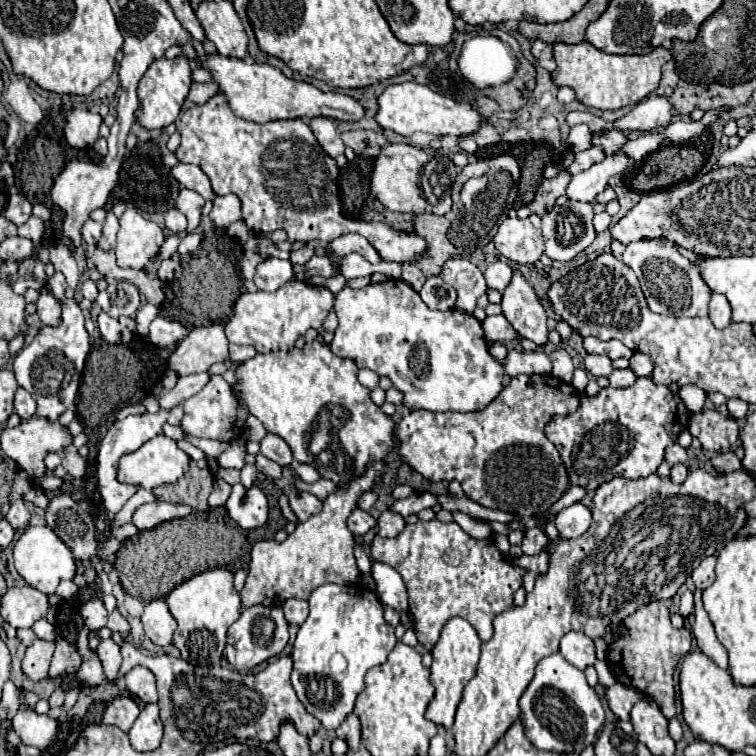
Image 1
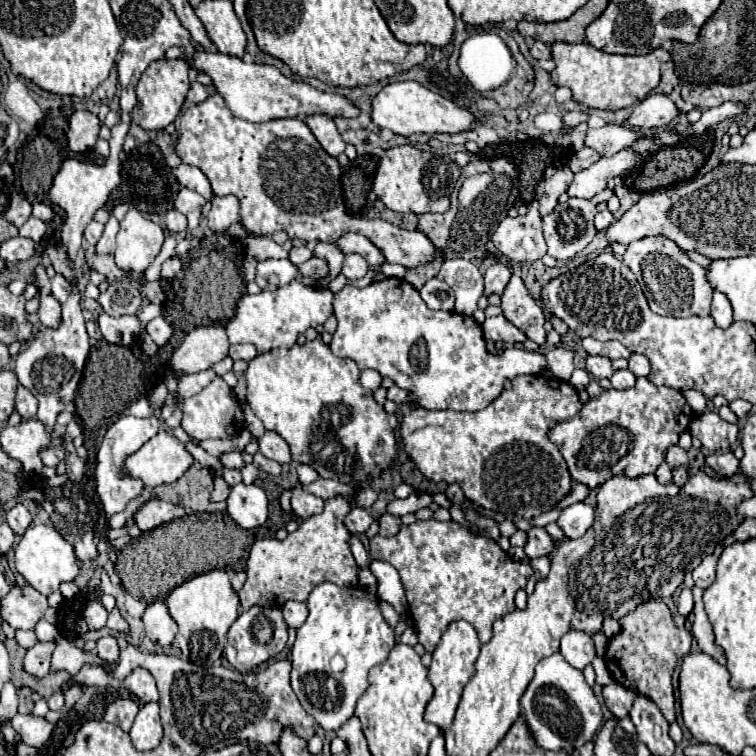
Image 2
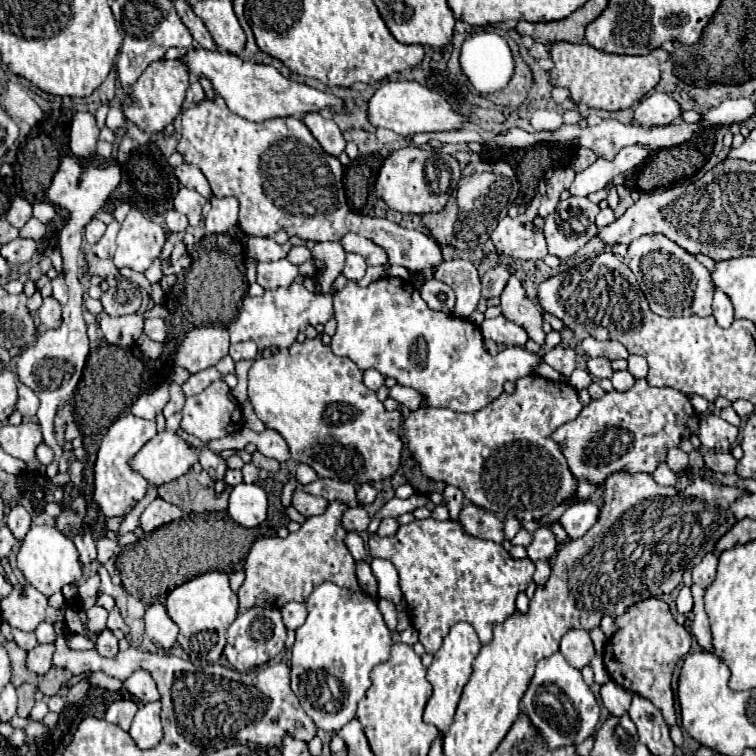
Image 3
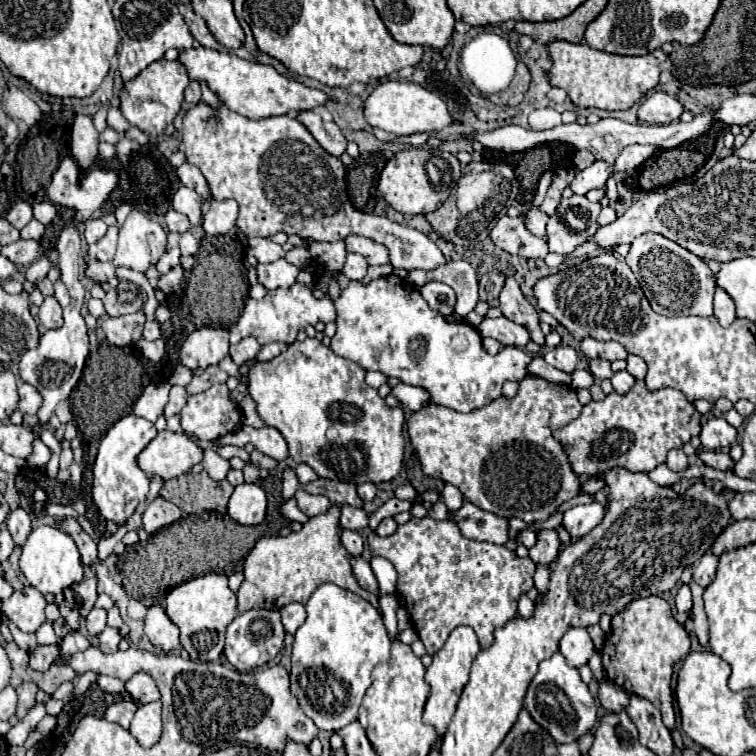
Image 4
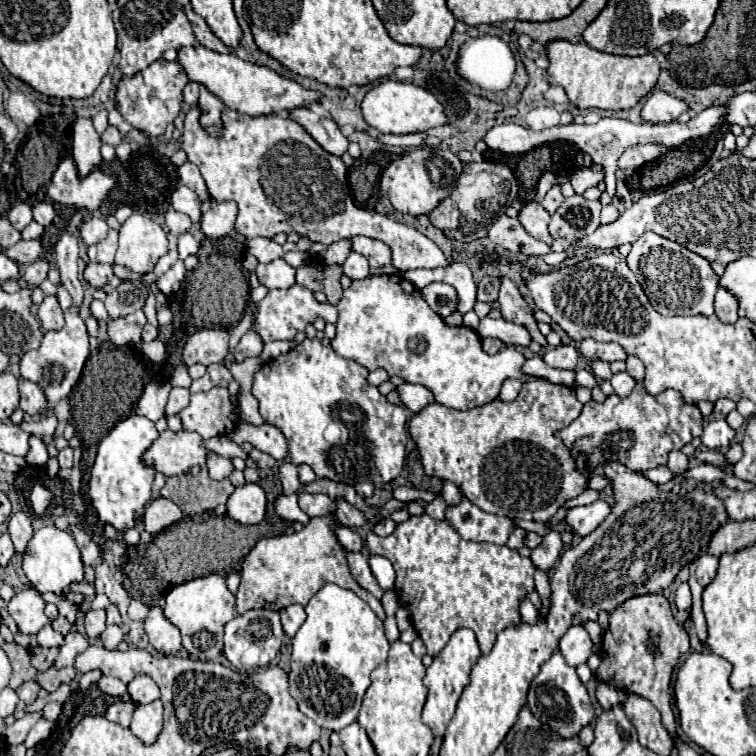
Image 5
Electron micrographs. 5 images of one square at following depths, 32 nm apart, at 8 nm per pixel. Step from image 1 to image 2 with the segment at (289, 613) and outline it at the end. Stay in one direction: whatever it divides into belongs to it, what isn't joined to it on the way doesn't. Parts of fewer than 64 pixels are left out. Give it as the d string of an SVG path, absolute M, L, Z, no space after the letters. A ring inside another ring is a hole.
M288 600L282 606L282 614L288 626L292 628L300 628L304 624L304 620L308 618L308 604L306 602L298 602L298 600Z

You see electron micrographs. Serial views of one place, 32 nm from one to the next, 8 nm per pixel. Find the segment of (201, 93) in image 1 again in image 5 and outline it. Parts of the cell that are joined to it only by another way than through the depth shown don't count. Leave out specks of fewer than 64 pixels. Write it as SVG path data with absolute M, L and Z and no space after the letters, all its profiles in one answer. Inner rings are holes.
M188 82L184 88L184 102L190 106L196 106L198 104L198 92L200 92L200 86L196 82Z

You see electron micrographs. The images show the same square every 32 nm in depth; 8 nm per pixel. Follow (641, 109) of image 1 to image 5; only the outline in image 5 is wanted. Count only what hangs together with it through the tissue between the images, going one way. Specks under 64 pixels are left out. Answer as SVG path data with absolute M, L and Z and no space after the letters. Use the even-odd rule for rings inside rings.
M658 90L658 92L648 94L648 98L640 110L640 116L642 116L642 120L646 120L650 124L668 124L684 112L688 112L688 106L682 100Z

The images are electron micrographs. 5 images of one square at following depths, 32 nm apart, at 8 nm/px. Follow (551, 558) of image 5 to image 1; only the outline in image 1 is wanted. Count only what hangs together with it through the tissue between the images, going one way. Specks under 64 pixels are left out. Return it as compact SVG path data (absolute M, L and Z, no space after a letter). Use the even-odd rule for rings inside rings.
M530 528L530 530L524 532L524 538L522 538L520 548L522 548L524 554L530 554L532 556L532 554L538 554L546 544L548 544L546 534L540 532L538 528Z

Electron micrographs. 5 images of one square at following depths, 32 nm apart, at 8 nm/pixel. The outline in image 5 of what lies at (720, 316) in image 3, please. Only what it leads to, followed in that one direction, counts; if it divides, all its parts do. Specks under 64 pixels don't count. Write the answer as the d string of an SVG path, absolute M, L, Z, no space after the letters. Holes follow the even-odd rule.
M718 288L716 300L714 300L714 310L716 310L716 316L720 320L724 320L724 324L732 324L738 320L736 298L726 288Z

